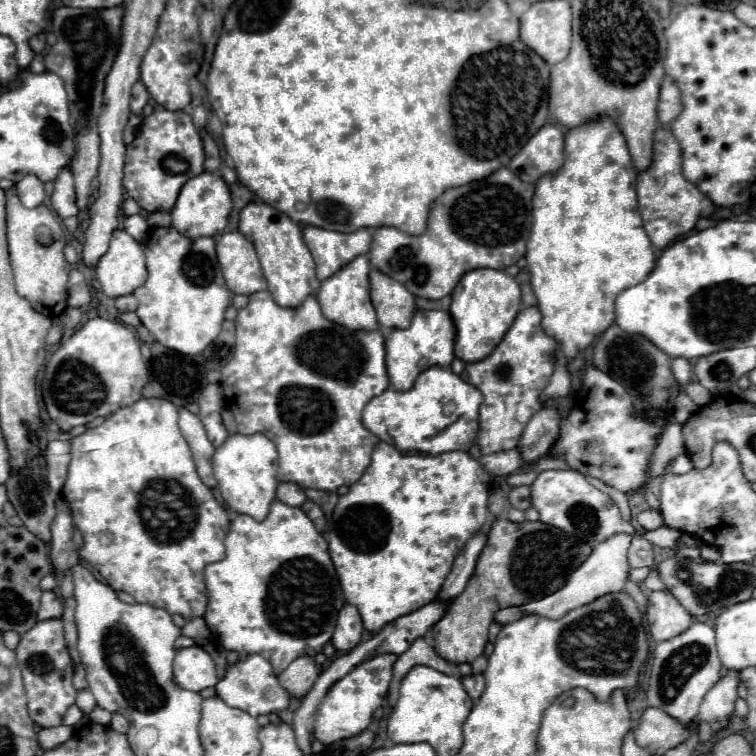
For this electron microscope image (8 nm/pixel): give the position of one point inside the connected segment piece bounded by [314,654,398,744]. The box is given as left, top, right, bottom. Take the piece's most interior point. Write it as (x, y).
(347, 709)

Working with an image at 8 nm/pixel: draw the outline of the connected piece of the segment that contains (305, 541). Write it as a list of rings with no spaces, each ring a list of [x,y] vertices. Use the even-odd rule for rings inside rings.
[[[274,500],[270,514],[262,522],[256,522],[254,518],[244,514],[234,518],[224,538],[224,546],[224,560],[208,564],[204,568],[208,590],[204,620],[208,628],[216,632],[220,646],[224,650],[238,652],[240,660],[246,660],[250,654],[264,656],[272,664],[276,676],[298,656],[320,654],[324,644],[332,640],[336,616],[344,606],[344,596],[332,558],[328,554],[328,542],[314,528],[312,520],[300,508]]]

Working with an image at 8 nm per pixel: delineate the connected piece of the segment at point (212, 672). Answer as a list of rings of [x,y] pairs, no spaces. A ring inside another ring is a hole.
[[[200,646],[182,648],[176,652],[174,658],[174,680],[180,688],[192,692],[200,692],[208,686],[214,686],[218,682],[214,660]]]

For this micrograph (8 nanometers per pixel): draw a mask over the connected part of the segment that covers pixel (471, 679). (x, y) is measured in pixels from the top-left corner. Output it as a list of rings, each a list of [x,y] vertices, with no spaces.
[[[482,674],[464,676],[464,678],[462,678],[462,684],[464,684],[468,696],[470,696],[474,702],[482,696],[482,692],[484,692],[484,688],[486,688],[486,684],[484,684],[484,676],[482,676]]]

